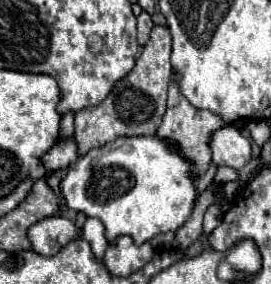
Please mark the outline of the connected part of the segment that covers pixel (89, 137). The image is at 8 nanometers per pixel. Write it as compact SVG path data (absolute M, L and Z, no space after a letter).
M154 26L150 32L150 40L144 46L136 66L114 84L110 94L92 108L84 108L76 112L76 130L74 138L78 142L78 154L86 154L96 146L104 146L114 142L120 136L154 136L162 116L166 112L166 92L172 80L172 66L170 66L170 30L166 26Z

